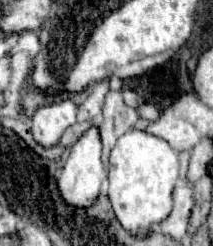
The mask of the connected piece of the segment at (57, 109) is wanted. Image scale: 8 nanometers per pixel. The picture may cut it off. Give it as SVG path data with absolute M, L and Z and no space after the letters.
M69 98L53 100L49 104L39 106L31 118L31 130L35 140L47 148L55 146L61 134L75 124L75 116L77 106Z

